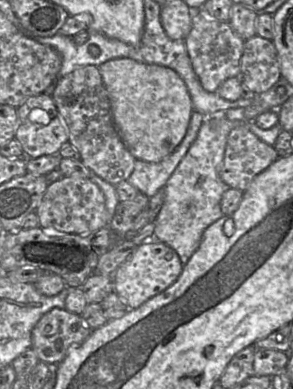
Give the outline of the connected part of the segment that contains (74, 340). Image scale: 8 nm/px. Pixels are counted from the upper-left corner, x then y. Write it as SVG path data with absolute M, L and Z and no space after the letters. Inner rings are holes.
M53 308L37 322L31 333L31 348L40 361L58 365L68 351L84 342L92 329L78 314Z

